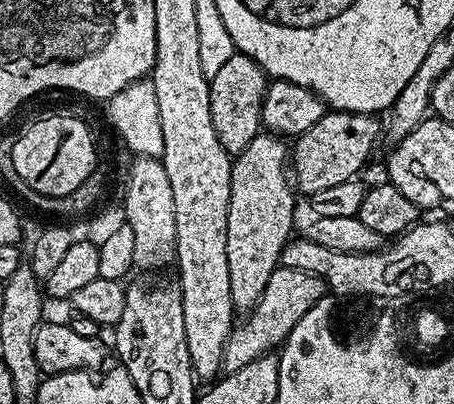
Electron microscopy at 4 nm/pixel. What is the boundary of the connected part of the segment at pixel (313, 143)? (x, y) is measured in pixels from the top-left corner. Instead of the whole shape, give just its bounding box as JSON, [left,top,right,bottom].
[291,109,383,197]

